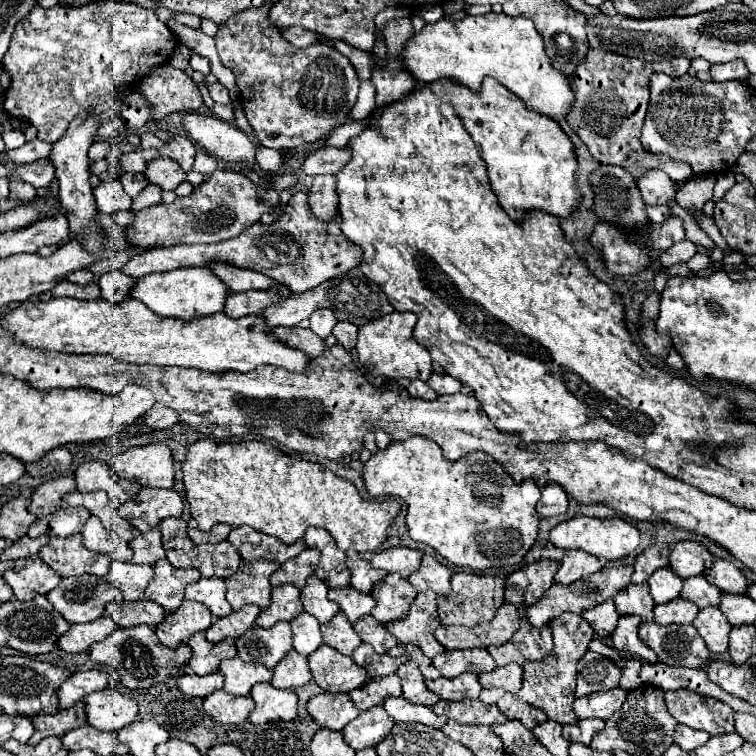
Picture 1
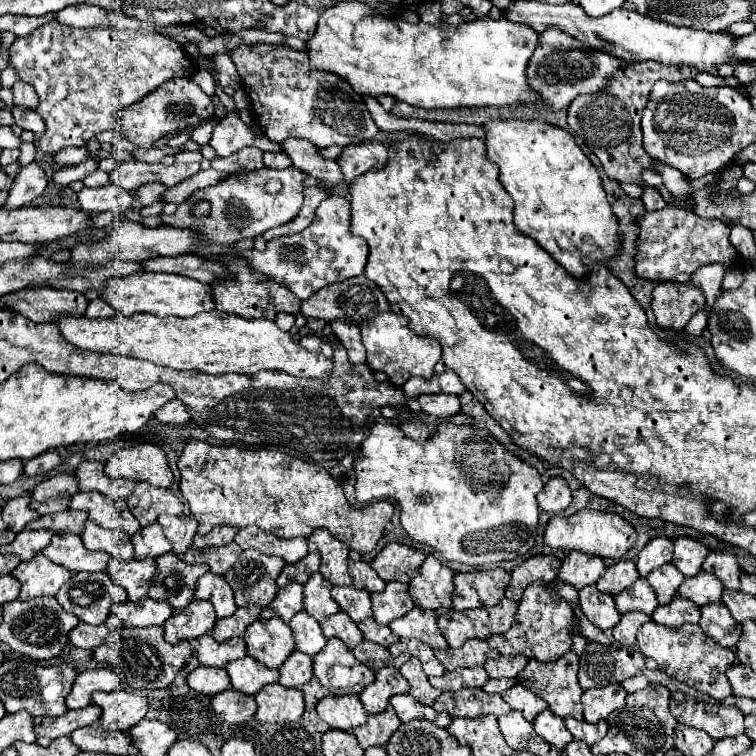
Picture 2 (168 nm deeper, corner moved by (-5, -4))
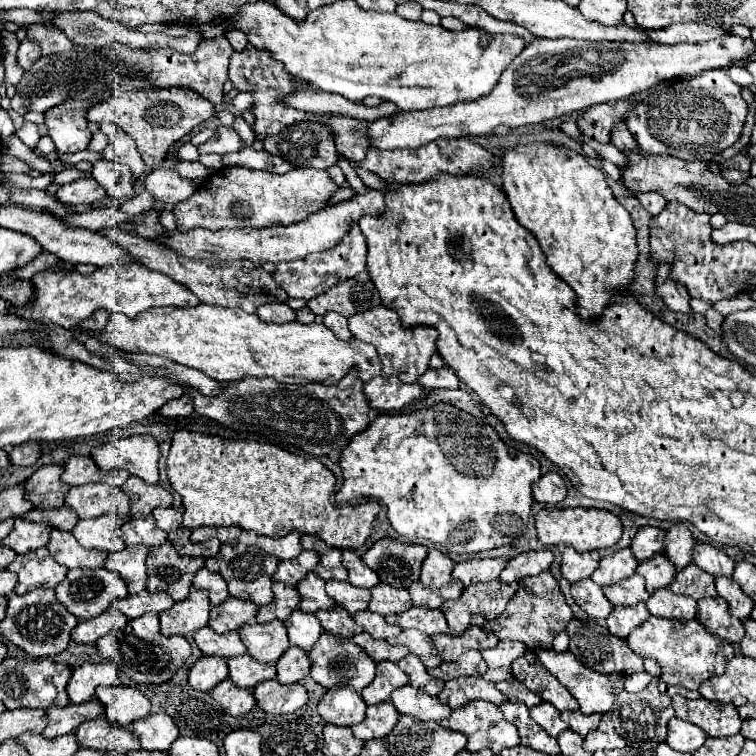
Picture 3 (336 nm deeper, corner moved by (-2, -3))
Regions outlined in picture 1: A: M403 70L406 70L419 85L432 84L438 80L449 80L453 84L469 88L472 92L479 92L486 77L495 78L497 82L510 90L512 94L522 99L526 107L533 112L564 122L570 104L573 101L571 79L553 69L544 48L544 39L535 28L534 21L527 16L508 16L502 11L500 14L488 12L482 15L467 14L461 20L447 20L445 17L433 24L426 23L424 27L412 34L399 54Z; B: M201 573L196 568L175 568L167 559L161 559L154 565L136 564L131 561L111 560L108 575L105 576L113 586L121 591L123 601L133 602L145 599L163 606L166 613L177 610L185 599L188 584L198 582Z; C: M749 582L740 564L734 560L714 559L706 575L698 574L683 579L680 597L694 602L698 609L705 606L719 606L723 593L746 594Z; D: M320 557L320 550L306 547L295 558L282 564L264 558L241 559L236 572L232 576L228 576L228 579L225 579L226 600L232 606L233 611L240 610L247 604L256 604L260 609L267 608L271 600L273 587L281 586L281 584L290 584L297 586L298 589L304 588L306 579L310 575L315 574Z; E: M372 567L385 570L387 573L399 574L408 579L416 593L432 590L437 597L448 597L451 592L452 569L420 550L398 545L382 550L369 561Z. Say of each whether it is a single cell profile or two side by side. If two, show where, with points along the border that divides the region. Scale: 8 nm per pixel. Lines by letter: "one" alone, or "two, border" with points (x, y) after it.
A: one
B: two, border (153, 565), (152, 577), (144, 590), (145, 598)
C: two, border (705, 575), (713, 584), (722, 593)
D: two, border (281, 564), (268, 578), (272, 587)
E: two, border (424, 554), (418, 567), (408, 578)

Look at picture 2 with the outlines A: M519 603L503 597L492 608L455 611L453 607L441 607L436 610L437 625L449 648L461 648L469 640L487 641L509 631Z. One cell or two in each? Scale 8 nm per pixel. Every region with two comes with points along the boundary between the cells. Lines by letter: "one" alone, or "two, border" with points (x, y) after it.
A: one

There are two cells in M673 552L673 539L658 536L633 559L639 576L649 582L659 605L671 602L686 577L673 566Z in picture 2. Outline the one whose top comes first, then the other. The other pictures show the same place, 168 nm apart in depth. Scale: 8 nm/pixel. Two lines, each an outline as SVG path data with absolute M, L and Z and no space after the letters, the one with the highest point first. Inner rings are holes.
M658 536L649 541L636 556L636 559L633 559L639 576L647 579L651 571L664 566L664 564L672 563L673 552L673 539Z
M673 563L664 564L651 571L647 576L647 582L653 588L659 605L665 605L671 602L673 596L678 594L678 588L685 580L682 572L673 566Z

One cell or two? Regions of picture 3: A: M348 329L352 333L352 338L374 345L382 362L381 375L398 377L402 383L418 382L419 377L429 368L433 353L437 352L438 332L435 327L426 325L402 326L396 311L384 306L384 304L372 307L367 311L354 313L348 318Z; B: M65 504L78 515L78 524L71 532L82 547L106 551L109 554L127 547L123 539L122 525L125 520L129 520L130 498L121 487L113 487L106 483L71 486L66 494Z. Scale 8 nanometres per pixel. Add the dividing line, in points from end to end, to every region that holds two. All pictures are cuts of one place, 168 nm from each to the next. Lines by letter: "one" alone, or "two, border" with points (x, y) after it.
A: one
B: two, border (79, 520), (99, 516), (106, 512), (116, 512), (124, 520)

